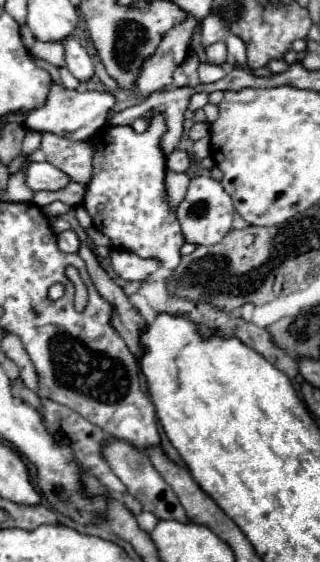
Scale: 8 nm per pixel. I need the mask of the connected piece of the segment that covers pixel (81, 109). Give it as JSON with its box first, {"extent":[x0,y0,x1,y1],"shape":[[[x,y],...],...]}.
{"extent":[24,83,116,141],"shape":[[[52,83],[52,89],[48,93],[48,99],[42,107],[30,111],[26,115],[24,127],[26,131],[40,131],[40,133],[56,133],[60,137],[72,139],[72,141],[86,141],[90,139],[96,131],[100,131],[106,123],[106,113],[114,107],[116,97],[110,91],[74,91],[66,89],[58,83]]]}

